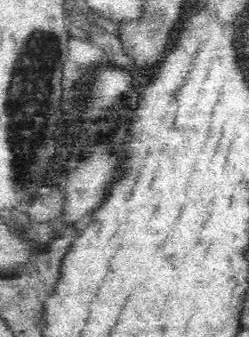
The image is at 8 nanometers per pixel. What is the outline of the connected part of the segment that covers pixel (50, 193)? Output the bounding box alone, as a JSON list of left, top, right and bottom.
[28,185,63,222]

